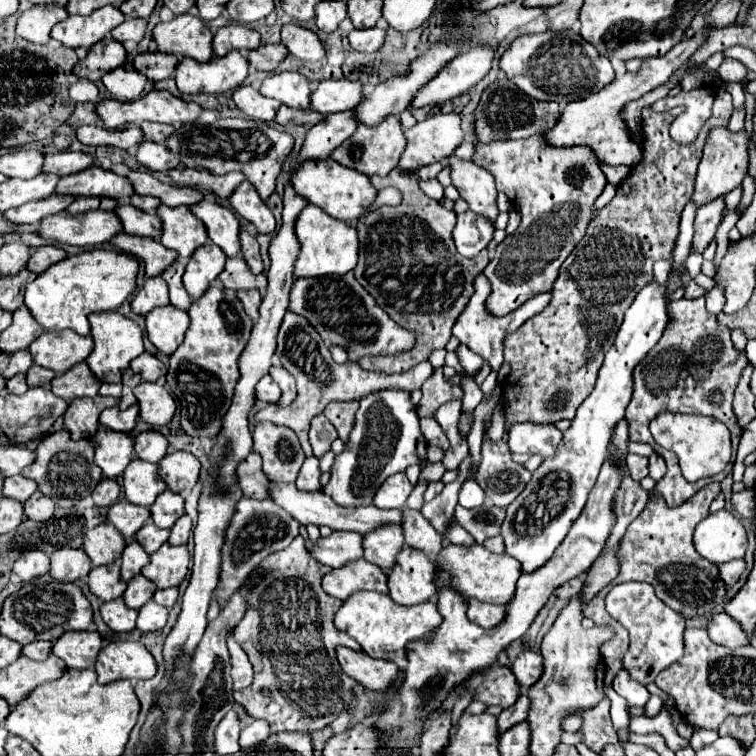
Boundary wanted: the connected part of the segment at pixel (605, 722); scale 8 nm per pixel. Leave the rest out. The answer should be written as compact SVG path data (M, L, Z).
M604 697L600 705L592 709L584 709L584 713L576 713L582 717L580 731L584 735L584 745L594 753L602 753L606 743L616 743L616 729L610 721L610 699Z

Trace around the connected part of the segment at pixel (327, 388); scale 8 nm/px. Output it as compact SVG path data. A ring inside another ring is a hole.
M288 311L282 319L280 331L278 331L276 353L278 353L284 369L288 369L296 379L296 389L298 389L296 401L292 401L292 405L286 405L286 407L266 405L266 407L258 409L252 417L252 425L260 423L260 421L270 421L270 423L284 425L284 427L292 429L300 437L300 445L308 457L312 455L312 447L308 441L310 421L314 415L322 413L330 401L354 401L354 399L362 399L364 395L368 395L372 391L386 389L386 387L400 387L404 391L414 391L414 389L420 389L422 383L432 375L432 365L428 361L412 367L408 373L398 373L398 375L386 375L384 371L366 371L358 363L338 365L338 363L334 363L328 347L324 345L322 337L316 333L316 329L312 329L312 325L308 321L304 321L304 317L300 317L298 313L292 313L292 311Z

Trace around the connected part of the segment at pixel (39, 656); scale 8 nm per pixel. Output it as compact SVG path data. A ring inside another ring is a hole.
M32 641L22 649L22 653L34 661L44 661L50 655L50 651L52 651L50 641Z

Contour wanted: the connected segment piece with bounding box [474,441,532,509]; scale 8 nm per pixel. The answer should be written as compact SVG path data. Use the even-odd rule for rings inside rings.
M504 441L482 443L482 465L474 479L496 507L508 507L524 491L530 477L530 471L510 459L510 449Z

